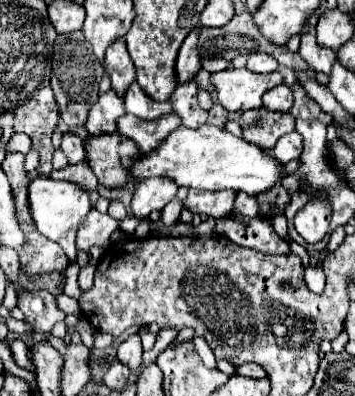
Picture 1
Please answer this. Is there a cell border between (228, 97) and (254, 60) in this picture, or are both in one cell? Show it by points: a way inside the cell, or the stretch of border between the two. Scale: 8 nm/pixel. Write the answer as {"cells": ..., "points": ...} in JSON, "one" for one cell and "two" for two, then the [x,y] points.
{"cells":"two","points":[[246,68],[249,68],[251,71],[254,71],[255,73],[270,73],[277,70]]}

